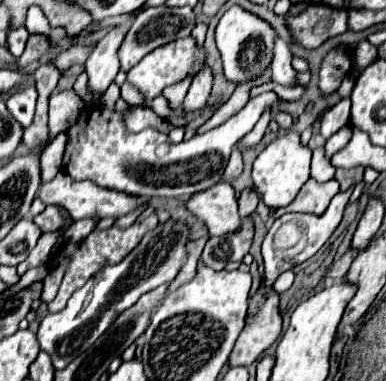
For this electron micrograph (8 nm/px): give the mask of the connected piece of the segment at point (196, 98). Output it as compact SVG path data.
M204 65L204 67L196 73L196 77L194 77L190 89L188 89L188 95L186 95L184 103L182 103L182 107L184 107L186 111L194 111L194 109L204 107L206 101L208 101L208 97L210 97L212 83L214 83L212 69L210 69L208 65Z

